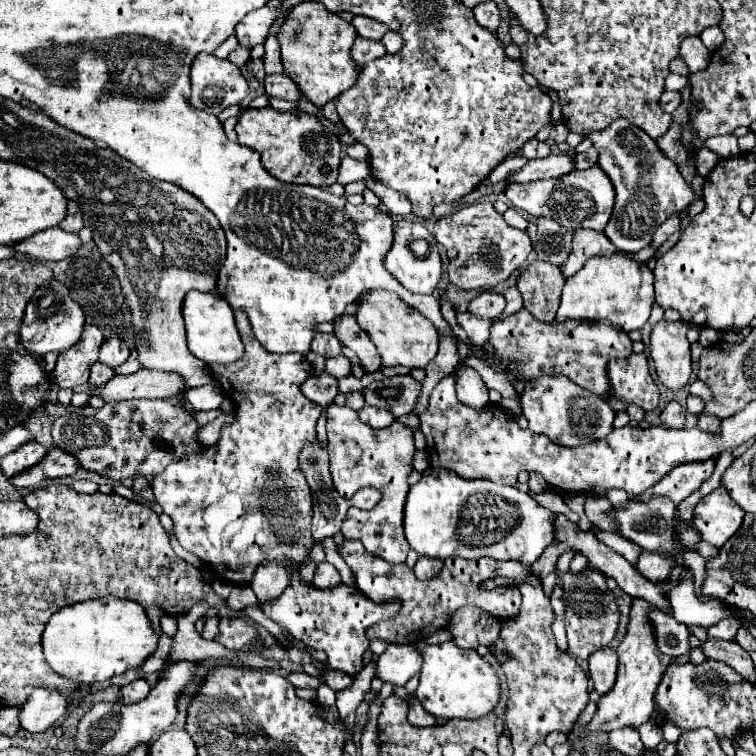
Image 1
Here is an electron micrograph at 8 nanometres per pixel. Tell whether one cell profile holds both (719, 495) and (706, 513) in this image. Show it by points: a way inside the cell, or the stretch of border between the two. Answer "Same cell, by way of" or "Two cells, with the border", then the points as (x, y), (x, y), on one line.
Same cell, by way of (713, 504)

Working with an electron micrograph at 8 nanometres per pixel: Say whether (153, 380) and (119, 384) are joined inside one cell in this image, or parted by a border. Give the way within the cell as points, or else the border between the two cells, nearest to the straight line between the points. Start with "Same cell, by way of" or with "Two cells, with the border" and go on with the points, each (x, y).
Same cell, by way of (136, 380)

